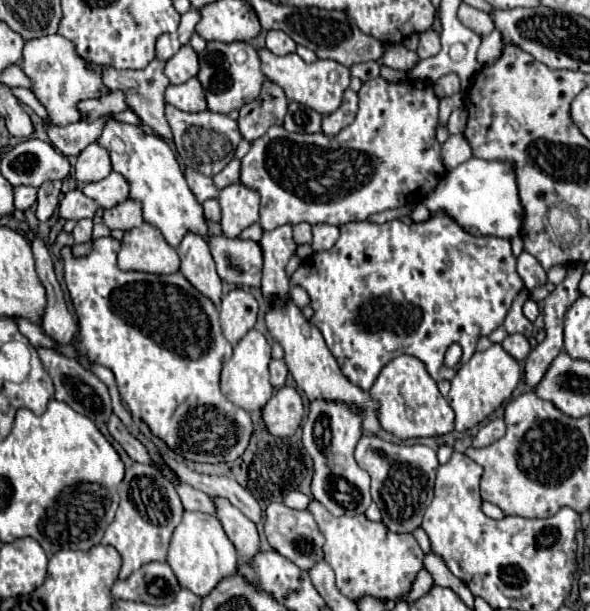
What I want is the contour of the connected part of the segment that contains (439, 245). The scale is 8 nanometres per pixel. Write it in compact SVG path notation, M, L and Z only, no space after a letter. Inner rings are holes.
M441 209L423 223L407 225L397 219L383 225L367 221L345 223L341 225L337 243L329 251L313 253L303 259L299 269L291 275L291 283L301 285L309 293L309 305L313 307L311 323L323 333L343 375L367 391L375 383L381 367L387 365L397 351L413 353L413 357L421 359L435 381L451 381L457 369L475 353L479 337L489 335L503 323L513 299L523 289L515 261L507 239L469 235ZM451 343L461 345L463 357L457 367L447 369L443 357Z

